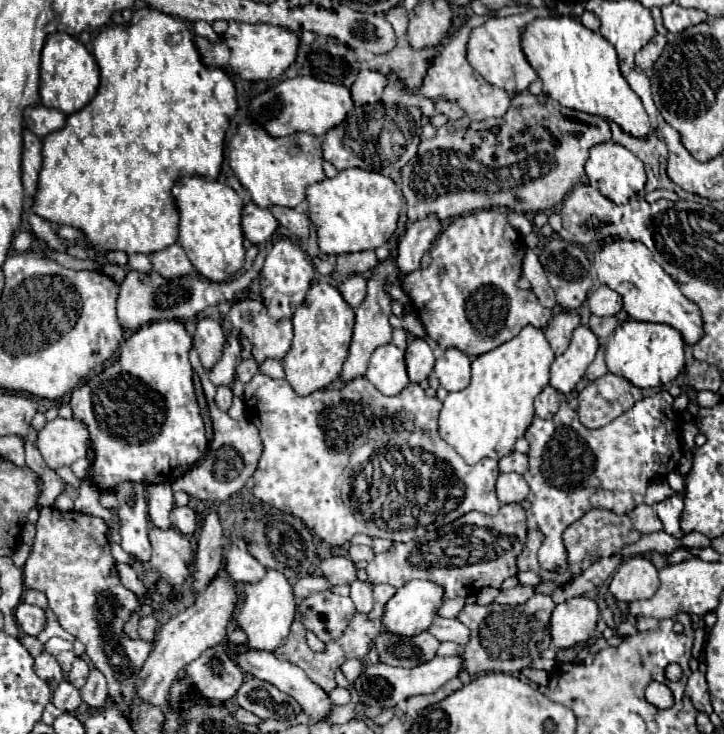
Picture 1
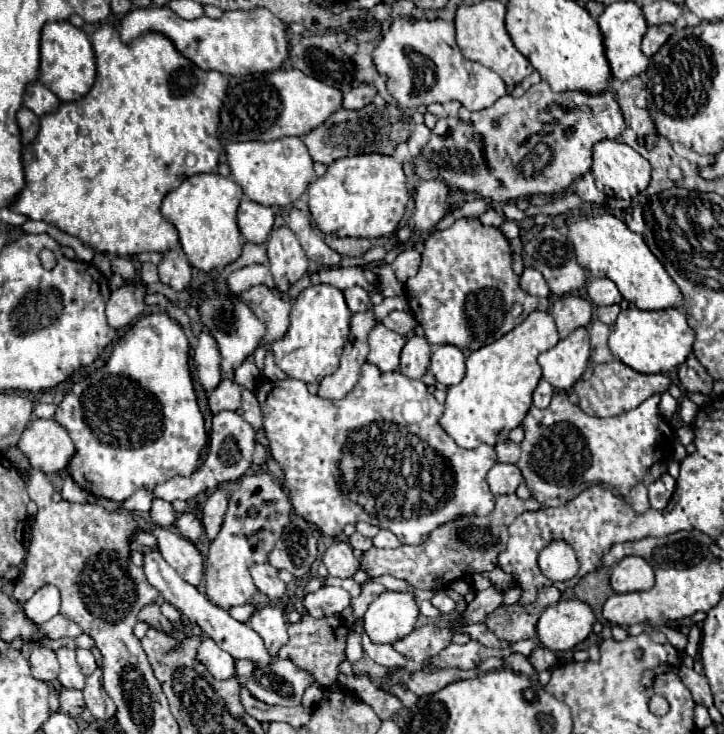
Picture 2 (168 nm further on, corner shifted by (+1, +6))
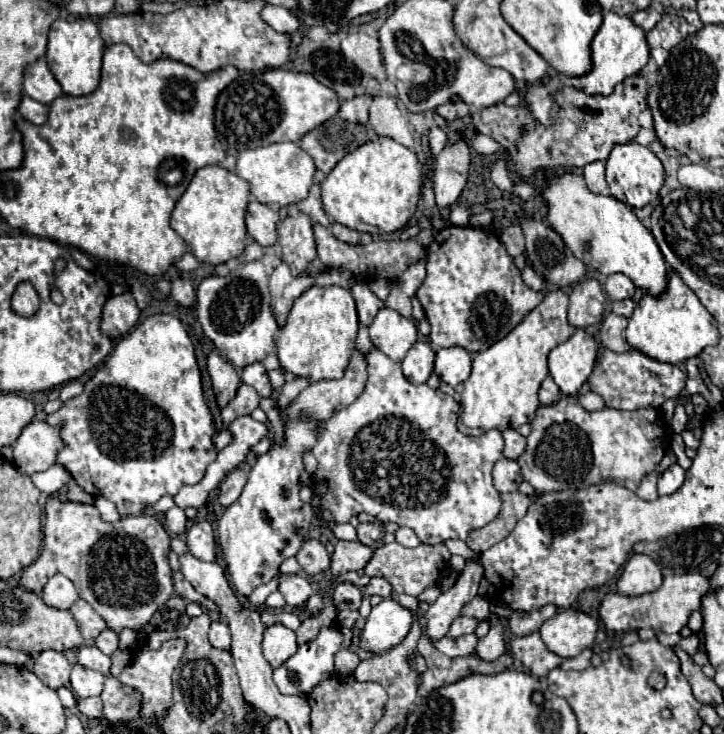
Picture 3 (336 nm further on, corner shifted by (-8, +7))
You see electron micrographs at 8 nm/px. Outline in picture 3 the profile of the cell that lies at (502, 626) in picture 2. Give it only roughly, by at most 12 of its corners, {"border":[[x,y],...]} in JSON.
{"border":[[514,611],[508,627],[516,637],[538,631],[540,611]]}

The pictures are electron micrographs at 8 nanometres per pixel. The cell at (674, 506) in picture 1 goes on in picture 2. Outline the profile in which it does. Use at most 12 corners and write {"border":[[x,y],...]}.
{"border":[[665,472],[649,486],[651,508],[663,510],[675,492],[675,480]]}

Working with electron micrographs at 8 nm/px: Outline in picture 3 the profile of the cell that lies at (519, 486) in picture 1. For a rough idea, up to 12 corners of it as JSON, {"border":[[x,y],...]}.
{"border":[[500,459],[492,469],[500,493],[516,491],[522,483],[518,463]]}

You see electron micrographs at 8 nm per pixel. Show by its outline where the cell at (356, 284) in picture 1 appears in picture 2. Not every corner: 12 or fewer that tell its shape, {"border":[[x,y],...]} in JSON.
{"border":[[359,286],[343,290],[351,312],[371,306],[369,294]]}

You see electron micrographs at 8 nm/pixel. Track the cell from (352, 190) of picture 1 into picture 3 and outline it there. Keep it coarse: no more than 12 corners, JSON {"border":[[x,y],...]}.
{"border":[[390,137],[322,181],[330,219],[394,233],[414,215],[422,165]]}

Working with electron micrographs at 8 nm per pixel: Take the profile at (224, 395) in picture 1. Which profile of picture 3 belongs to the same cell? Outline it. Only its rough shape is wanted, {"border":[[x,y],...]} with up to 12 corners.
{"border":[[240,385],[236,397],[222,409],[224,425],[250,415],[258,407],[258,393]]}

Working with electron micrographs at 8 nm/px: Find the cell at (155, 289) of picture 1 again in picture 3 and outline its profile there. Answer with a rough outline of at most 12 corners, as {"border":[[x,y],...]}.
{"border":[[132,293],[114,295],[102,309],[100,329],[118,339],[140,313]]}

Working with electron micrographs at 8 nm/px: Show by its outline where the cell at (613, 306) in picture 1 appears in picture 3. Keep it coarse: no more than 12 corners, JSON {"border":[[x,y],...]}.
{"border":[[610,275],[604,283],[610,301],[628,299],[636,291],[626,275]]}

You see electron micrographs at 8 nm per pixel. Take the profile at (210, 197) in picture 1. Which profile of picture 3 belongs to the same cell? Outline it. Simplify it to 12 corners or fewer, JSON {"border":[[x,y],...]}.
{"border":[[206,165],[172,211],[198,261],[246,247],[248,181]]}

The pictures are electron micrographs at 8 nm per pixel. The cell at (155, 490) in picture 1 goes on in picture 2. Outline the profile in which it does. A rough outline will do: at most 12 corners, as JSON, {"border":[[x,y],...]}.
{"border":[[153,500],[151,520],[169,528],[177,520],[171,502]]}

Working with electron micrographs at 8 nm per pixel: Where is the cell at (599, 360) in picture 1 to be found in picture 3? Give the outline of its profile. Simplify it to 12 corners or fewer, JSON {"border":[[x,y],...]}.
{"border":[[608,313],[600,327],[602,345],[624,353],[626,317]]}

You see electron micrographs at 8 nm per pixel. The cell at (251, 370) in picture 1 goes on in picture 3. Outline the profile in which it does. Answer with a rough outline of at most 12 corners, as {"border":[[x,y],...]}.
{"border":[[262,363],[244,367],[242,381],[260,397],[270,397],[272,385]]}

